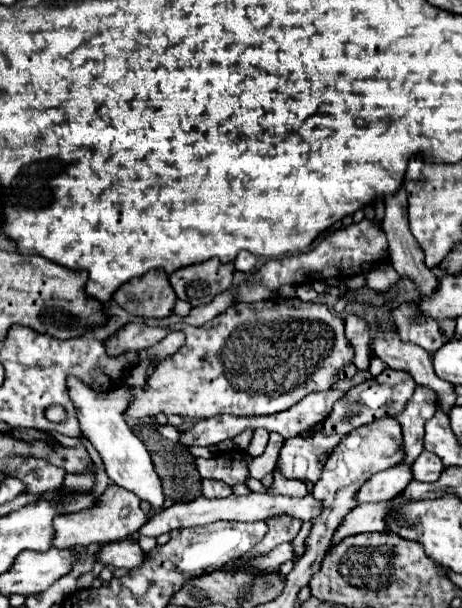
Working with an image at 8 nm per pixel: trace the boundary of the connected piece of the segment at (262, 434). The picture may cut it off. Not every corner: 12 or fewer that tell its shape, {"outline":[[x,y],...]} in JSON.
{"outline":[[255,430],[247,452],[261,456],[265,452],[269,432]]}

